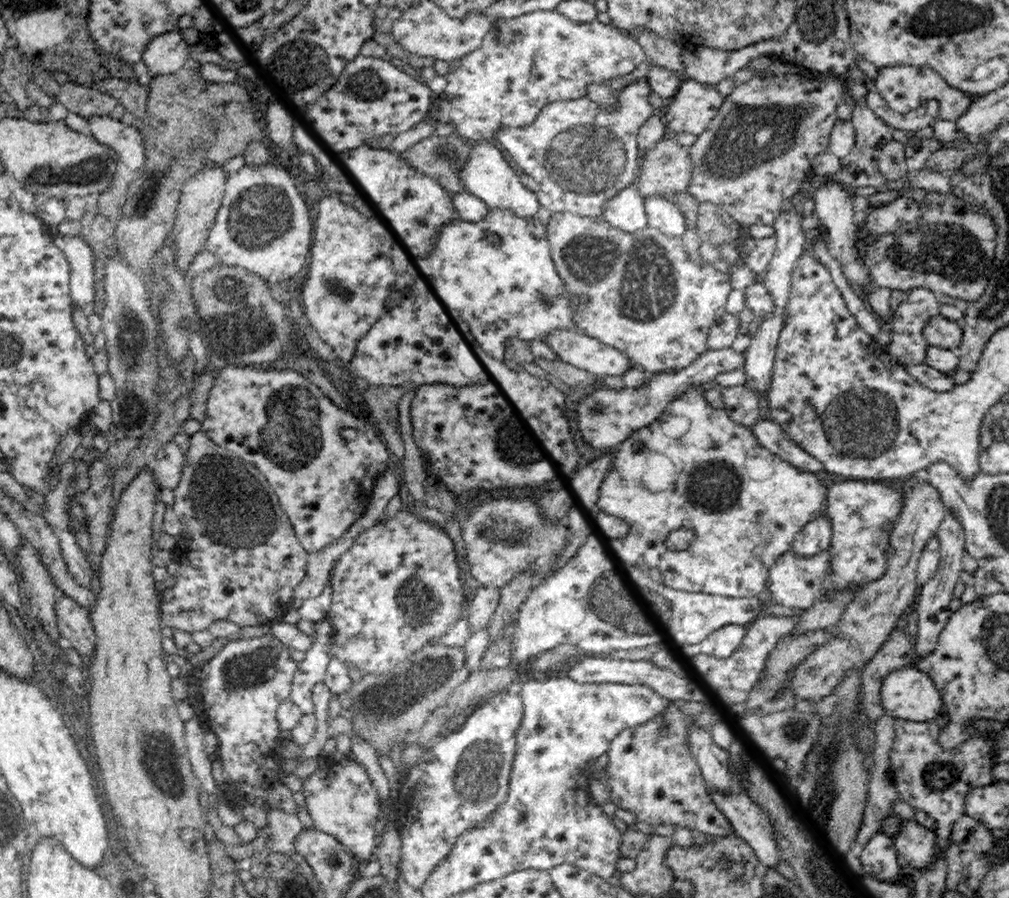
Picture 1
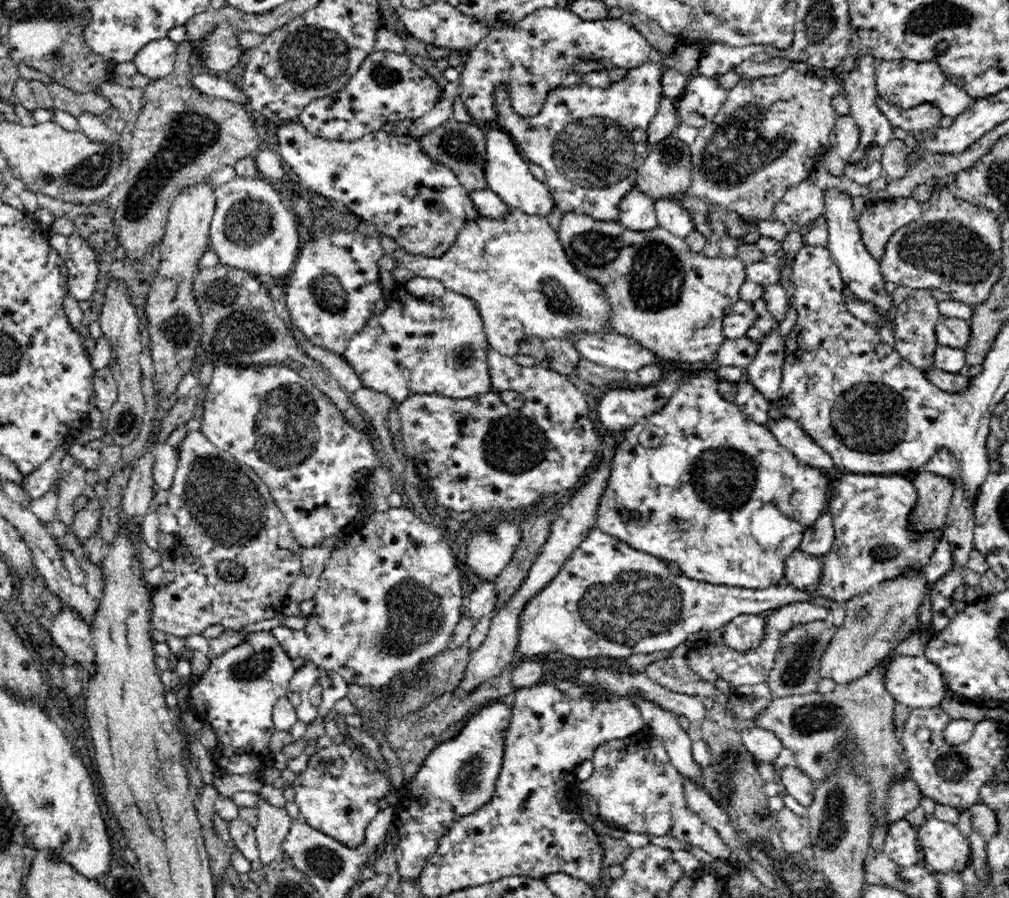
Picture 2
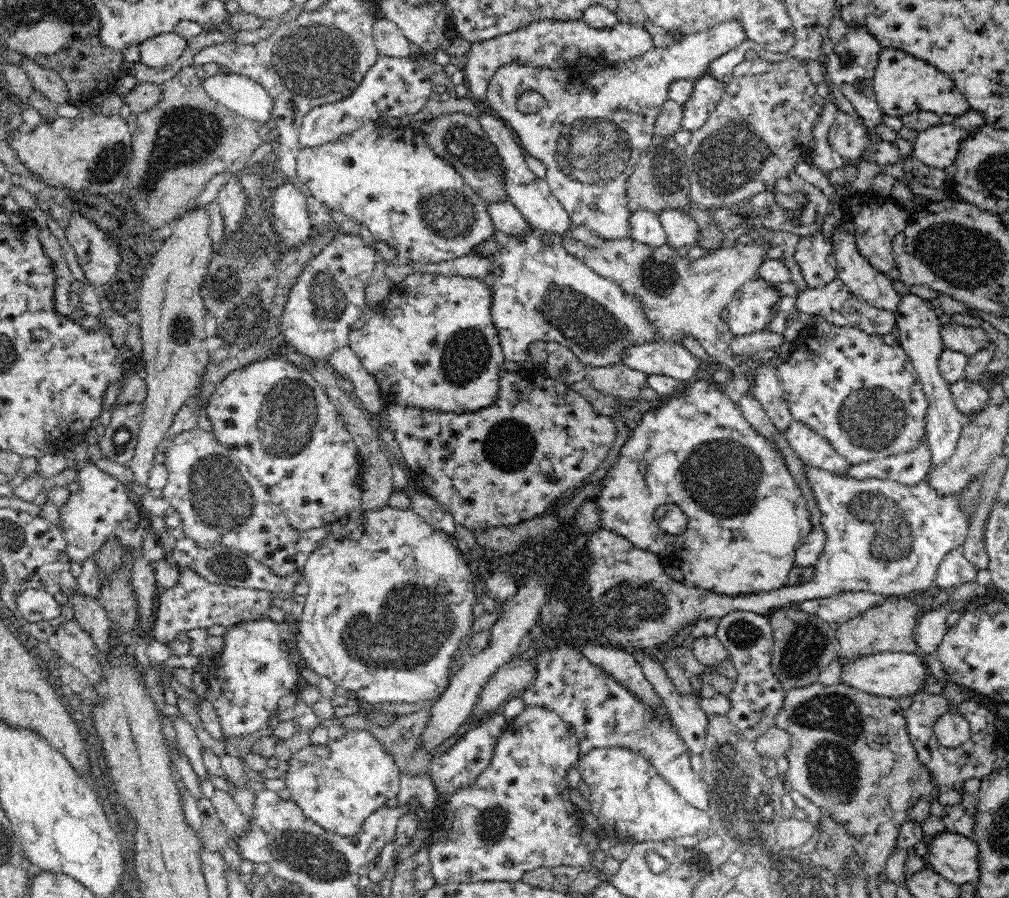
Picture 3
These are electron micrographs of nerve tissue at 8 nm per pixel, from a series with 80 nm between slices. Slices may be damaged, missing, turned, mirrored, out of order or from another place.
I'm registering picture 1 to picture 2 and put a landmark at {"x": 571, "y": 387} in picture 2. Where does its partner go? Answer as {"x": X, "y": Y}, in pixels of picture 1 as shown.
{"x": 560, "y": 395}

